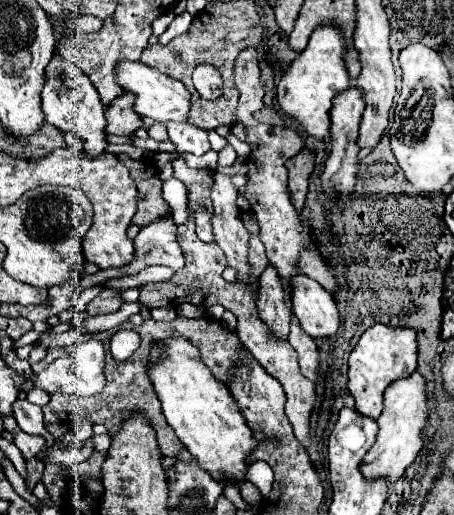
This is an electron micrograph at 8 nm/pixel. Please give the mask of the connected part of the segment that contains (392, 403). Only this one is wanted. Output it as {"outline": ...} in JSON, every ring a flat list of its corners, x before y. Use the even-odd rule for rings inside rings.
{"outline":[[413,372,407,378,401,378,397,382,393,382,387,390,385,390,385,406,381,416,377,418,379,424,379,434,377,434,377,442,373,444,373,448,367,452,363,464,361,464,361,472,365,478,373,480,373,478,387,478,389,484,397,482,403,472,407,470,407,466,417,458,419,450,423,448,423,428,427,426,429,420,429,398,427,398,427,380,419,374]]}

